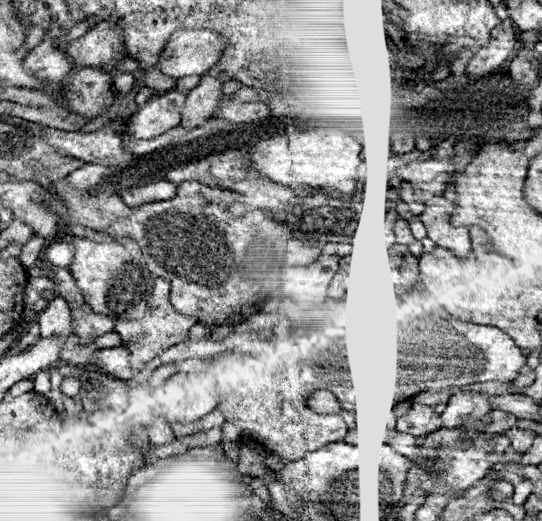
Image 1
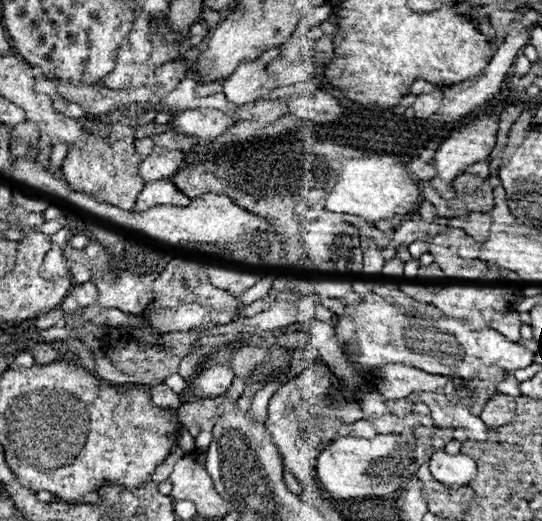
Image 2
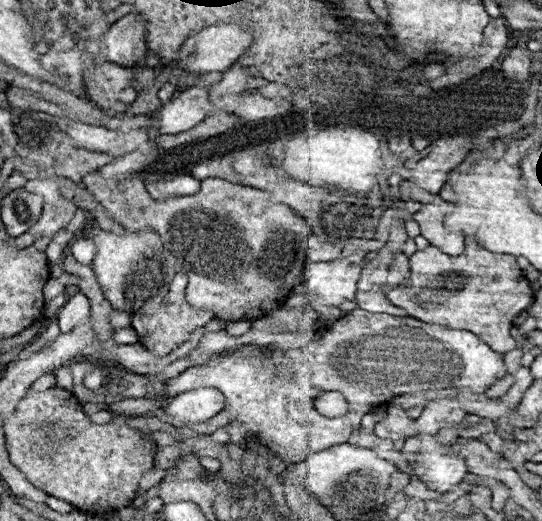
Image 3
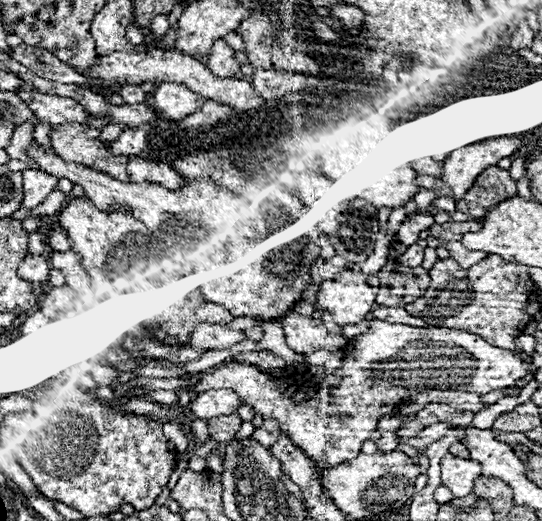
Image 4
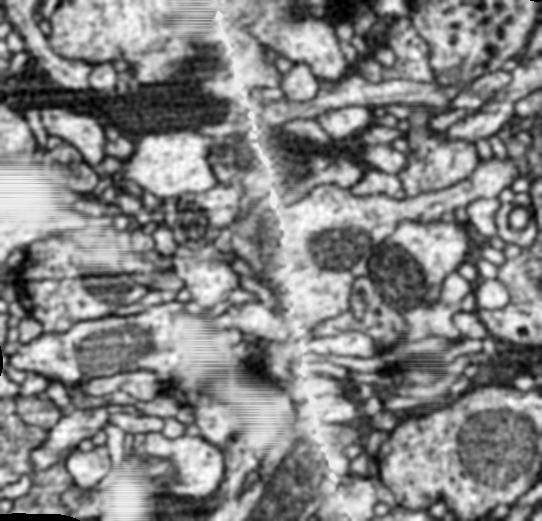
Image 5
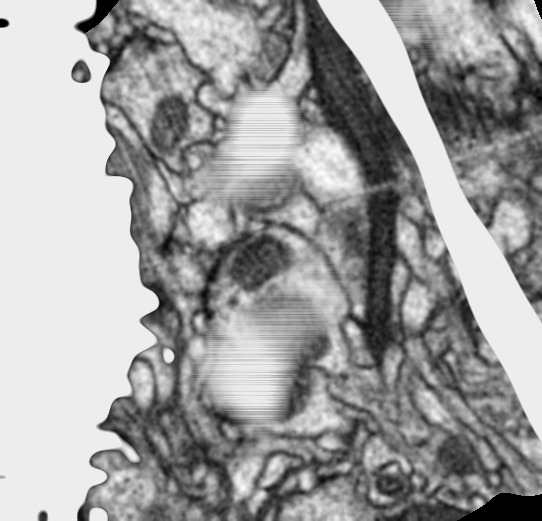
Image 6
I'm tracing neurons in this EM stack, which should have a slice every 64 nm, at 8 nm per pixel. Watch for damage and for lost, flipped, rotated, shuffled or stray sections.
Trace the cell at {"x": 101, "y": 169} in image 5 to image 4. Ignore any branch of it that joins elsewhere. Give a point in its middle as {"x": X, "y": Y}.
{"x": 426, "y": 183}

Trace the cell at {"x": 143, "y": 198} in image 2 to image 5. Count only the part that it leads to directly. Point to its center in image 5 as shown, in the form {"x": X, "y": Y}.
{"x": 376, "y": 183}

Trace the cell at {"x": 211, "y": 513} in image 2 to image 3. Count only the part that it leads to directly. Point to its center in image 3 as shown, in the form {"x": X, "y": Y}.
{"x": 204, "y": 491}

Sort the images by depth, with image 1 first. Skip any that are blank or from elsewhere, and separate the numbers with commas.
1, 3, 6, 4, 5, 2

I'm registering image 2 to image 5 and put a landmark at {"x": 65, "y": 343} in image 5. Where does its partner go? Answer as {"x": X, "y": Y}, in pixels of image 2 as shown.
{"x": 475, "y": 341}

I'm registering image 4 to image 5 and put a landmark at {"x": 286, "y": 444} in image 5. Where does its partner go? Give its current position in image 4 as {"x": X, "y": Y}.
{"x": 267, "y": 460}

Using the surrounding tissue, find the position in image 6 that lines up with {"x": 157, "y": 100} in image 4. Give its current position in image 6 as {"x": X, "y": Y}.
{"x": 419, "y": 318}

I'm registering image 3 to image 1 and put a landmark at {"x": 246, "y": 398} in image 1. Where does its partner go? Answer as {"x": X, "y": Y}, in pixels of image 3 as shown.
{"x": 251, "y": 402}

